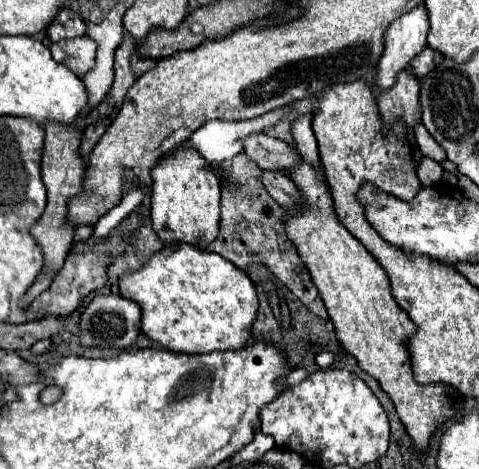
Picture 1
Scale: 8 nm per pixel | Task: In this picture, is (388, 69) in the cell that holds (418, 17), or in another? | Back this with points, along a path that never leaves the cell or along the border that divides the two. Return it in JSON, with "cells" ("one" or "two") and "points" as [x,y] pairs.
{"cells":"one","points":[[395,49],[387,68]]}

